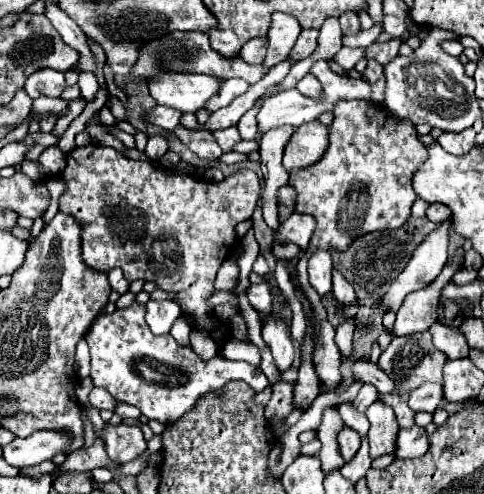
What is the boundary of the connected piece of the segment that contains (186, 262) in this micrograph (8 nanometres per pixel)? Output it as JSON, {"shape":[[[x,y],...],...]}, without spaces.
{"shape":[[[77,146],[65,154],[67,166],[61,172],[61,180],[67,186],[59,198],[59,212],[69,214],[81,224],[81,258],[93,268],[107,272],[111,268],[121,268],[127,280],[151,280],[159,288],[179,294],[179,306],[183,318],[197,330],[209,332],[217,344],[223,344],[227,338],[227,322],[221,322],[211,316],[211,308],[205,304],[207,296],[215,292],[213,280],[237,242],[235,226],[243,220],[249,220],[259,196],[261,182],[253,170],[237,170],[221,182],[211,182],[191,174],[171,174],[161,170],[147,160],[129,160],[109,146]]]}

